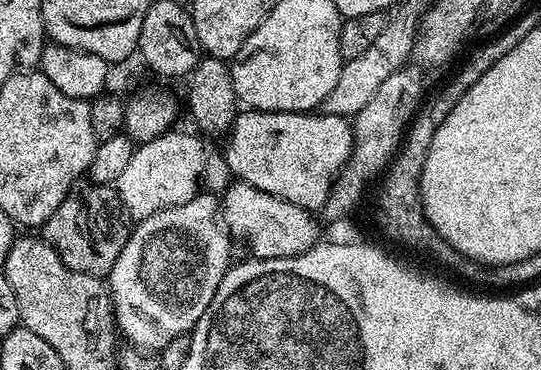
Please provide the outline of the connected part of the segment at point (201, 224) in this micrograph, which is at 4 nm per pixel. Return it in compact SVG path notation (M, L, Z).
M200 192L185 204L165 208L149 216L128 233L125 248L121 248L121 256L117 256L117 264L113 264L111 269L109 289L118 333L122 337L124 334L132 347L144 352L160 352L174 337L190 335L205 308L209 308L233 262L233 239L223 225L220 206L220 199L216 195L214 198L211 194Z

